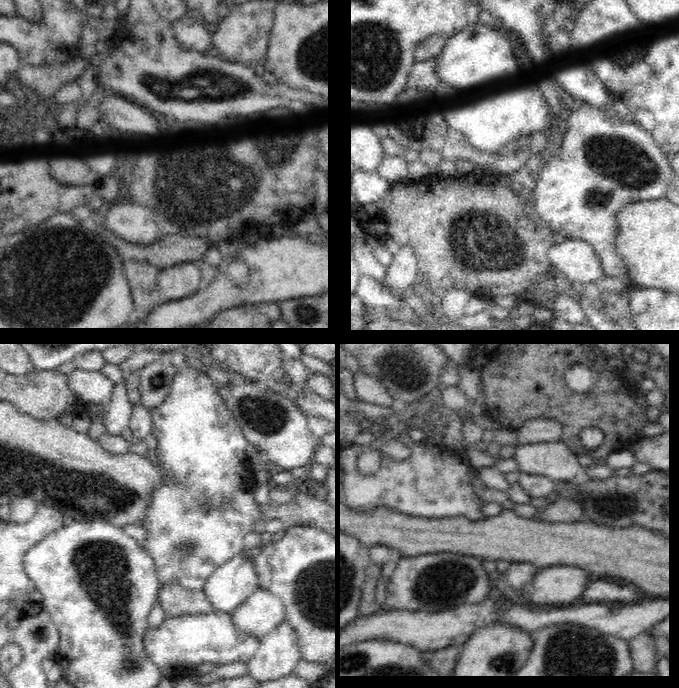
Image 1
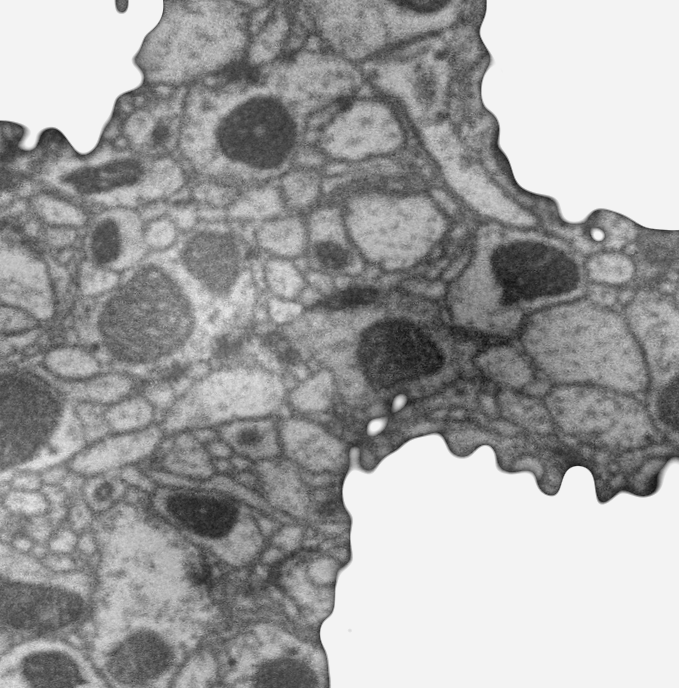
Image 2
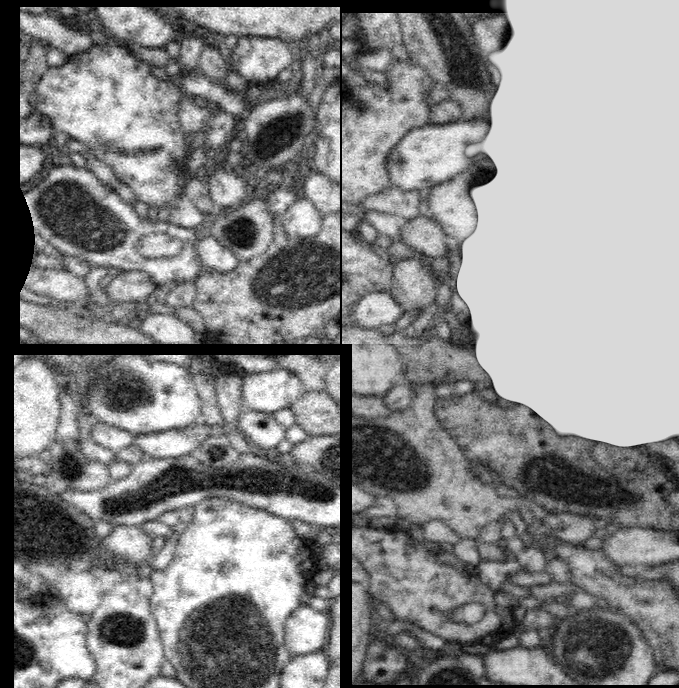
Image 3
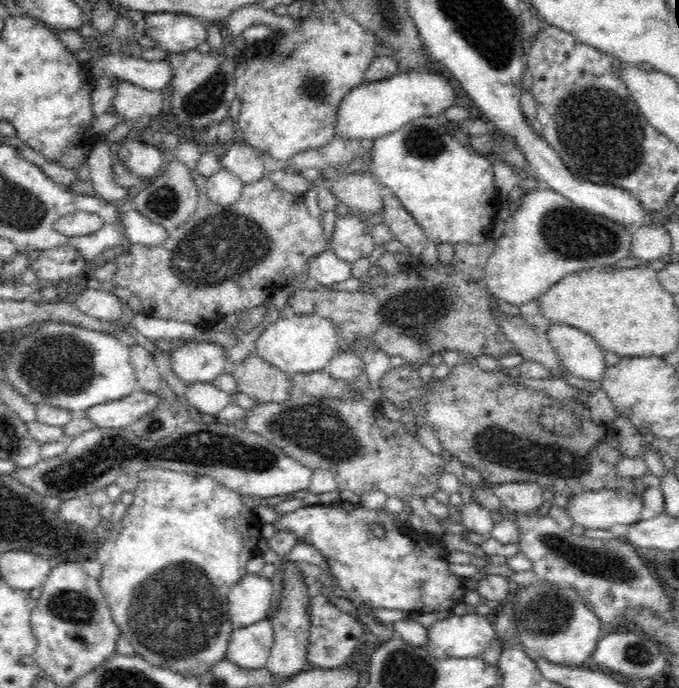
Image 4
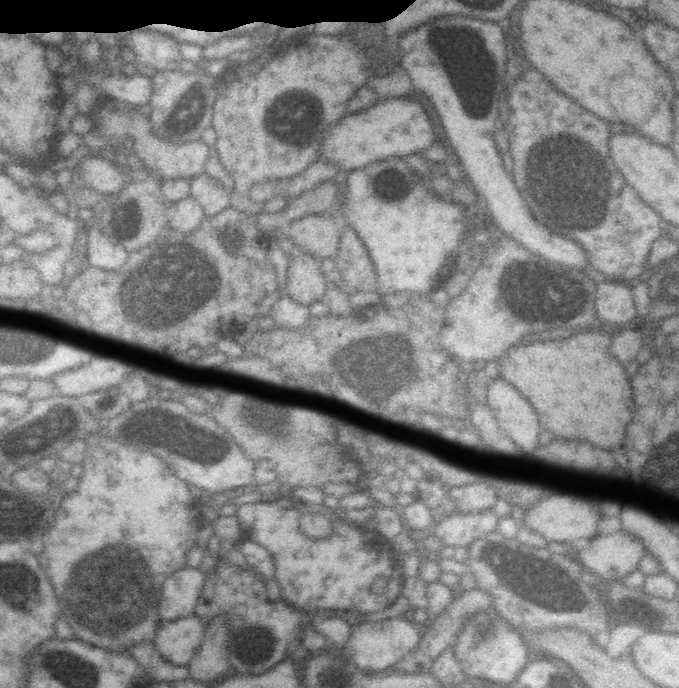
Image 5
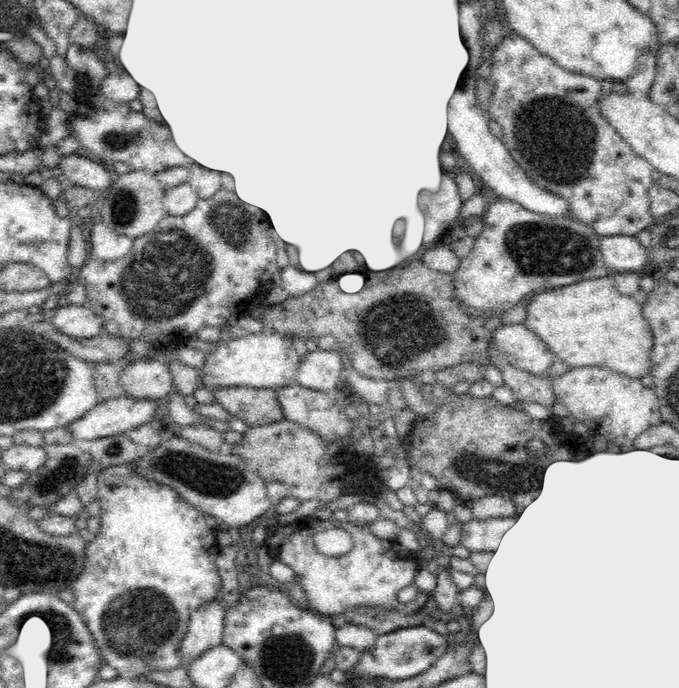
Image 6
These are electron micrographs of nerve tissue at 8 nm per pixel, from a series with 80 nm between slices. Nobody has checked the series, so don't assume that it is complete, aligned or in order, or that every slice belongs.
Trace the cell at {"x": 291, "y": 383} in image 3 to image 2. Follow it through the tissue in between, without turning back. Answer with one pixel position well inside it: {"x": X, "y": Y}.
{"x": 131, "y": 414}

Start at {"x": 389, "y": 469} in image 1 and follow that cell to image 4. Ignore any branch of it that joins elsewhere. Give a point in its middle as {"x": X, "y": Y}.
{"x": 405, "y": 571}

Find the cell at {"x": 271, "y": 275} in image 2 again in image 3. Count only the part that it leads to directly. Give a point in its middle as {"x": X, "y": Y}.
{"x": 413, "y": 289}

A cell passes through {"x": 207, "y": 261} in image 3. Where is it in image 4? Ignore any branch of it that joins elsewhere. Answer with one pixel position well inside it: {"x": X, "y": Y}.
{"x": 139, "y": 230}

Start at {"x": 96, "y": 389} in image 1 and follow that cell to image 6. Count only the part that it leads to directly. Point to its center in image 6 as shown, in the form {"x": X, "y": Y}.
{"x": 24, "y": 459}

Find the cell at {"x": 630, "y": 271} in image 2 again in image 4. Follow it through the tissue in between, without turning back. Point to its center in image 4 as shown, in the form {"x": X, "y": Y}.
{"x": 652, "y": 245}

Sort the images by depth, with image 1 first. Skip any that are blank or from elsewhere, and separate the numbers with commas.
1, 2, 6, 5, 4, 3

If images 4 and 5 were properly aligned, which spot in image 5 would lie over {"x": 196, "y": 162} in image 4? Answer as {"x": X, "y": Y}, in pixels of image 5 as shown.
{"x": 161, "y": 189}

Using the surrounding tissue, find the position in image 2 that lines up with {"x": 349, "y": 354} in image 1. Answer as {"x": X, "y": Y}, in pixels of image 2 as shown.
{"x": 298, "y": 464}

